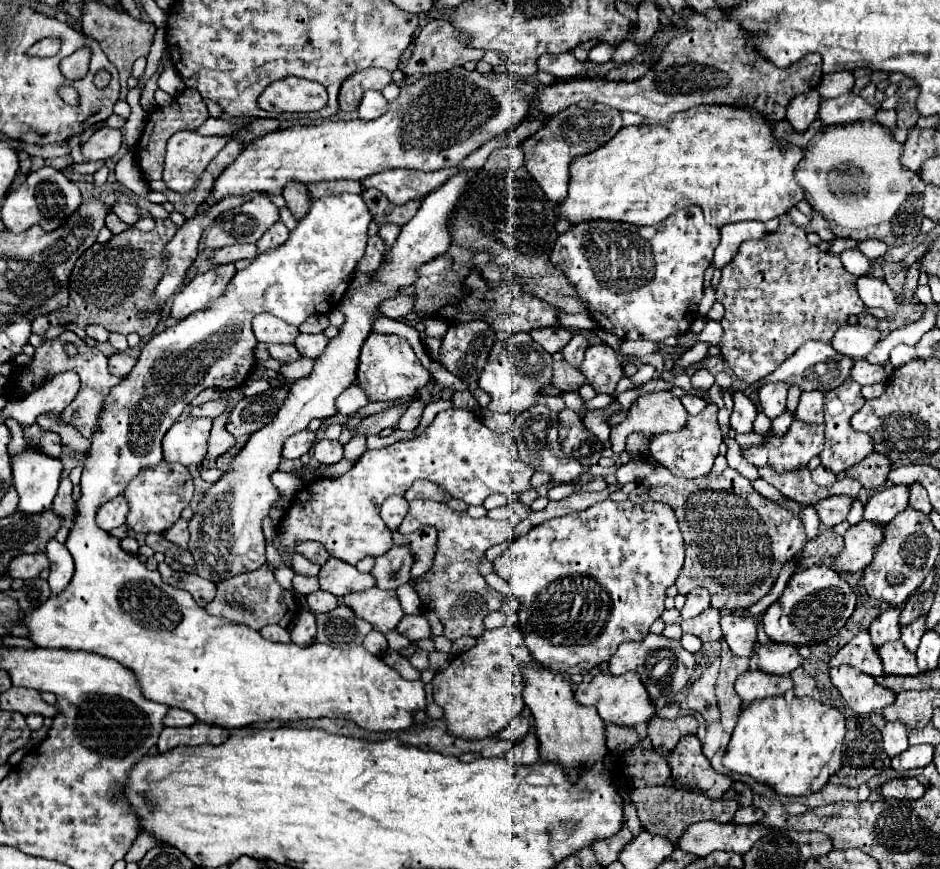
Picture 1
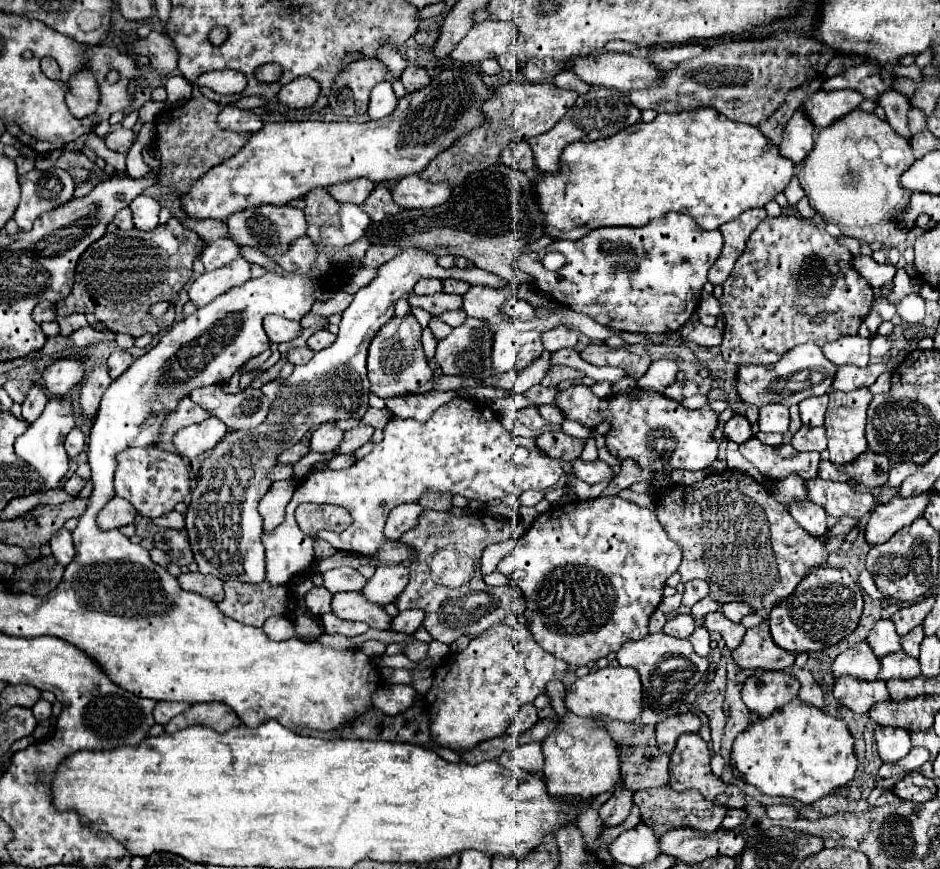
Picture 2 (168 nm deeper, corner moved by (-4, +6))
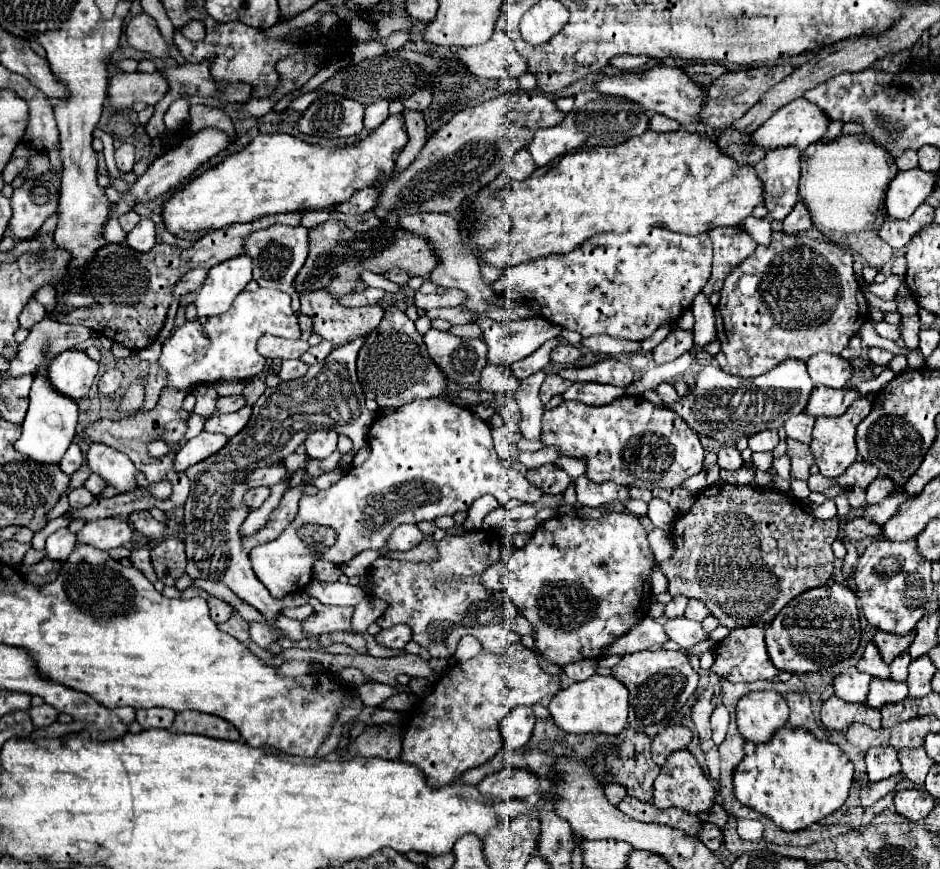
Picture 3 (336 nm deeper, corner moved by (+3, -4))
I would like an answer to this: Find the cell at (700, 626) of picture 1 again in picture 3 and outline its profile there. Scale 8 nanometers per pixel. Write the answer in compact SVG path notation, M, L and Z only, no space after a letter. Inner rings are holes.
M691 598L689 604L687 604L687 610L685 610L685 618L689 618L689 620L697 620L697 622L703 622L707 616L709 616L709 610L705 608L705 604L703 604L701 600Z

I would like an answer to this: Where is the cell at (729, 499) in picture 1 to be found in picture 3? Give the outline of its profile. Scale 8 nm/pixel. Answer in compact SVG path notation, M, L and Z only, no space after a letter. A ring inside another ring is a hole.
M713 484L705 490L701 490L697 494L697 500L695 500L695 506L683 514L673 522L673 544L675 544L675 550L673 550L673 556L659 562L659 570L669 578L669 594L675 598L675 596L687 596L687 598L697 598L701 600L715 618L719 618L721 624L729 626L731 630L735 628L745 628L745 626L753 626L757 622L771 622L779 610L789 602L793 600L795 596L799 596L801 592L809 590L809 588L817 588L817 586L823 586L831 572L833 572L833 550L831 550L831 544L837 540L837 534L839 534L839 522L837 518L831 518L831 520L819 520L819 518L813 518L811 514L807 514L799 502L795 498L791 498L789 494L781 494L781 492L773 492L773 490L763 490L763 488L751 488L751 486L733 486L733 484Z

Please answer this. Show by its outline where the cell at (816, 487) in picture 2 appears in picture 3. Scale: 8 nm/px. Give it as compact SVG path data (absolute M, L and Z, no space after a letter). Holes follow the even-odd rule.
M901 490L899 494L889 496L889 498L885 498L885 500L879 502L879 504L865 506L865 510L863 510L863 518L873 520L875 524L885 524L885 520L889 520L889 518L897 512L899 504L903 504L905 500L907 500L907 496L905 496L903 490Z

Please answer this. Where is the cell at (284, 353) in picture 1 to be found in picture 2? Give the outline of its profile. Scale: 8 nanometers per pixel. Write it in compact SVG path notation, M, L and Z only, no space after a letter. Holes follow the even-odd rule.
M304 346L304 348L294 348L294 350L288 352L288 362L292 362L294 366L300 366L300 364L310 362L312 356L314 356L314 352L308 350L308 346Z

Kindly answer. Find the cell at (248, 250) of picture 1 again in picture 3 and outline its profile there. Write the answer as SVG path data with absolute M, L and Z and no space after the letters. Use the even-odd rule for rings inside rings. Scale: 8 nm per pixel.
M195 268L195 270L187 272L187 274L177 282L175 296L183 296L183 294L187 294L187 292L197 290L197 288L205 282L207 274L209 274L209 270L207 270L207 268Z

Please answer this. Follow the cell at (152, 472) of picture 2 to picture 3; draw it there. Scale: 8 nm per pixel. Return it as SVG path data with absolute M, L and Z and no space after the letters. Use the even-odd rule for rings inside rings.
M93 442L87 452L87 464L89 468L99 474L107 486L113 486L117 494L129 494L141 488L137 484L137 466L131 462L131 458L123 452L113 450L107 444Z

